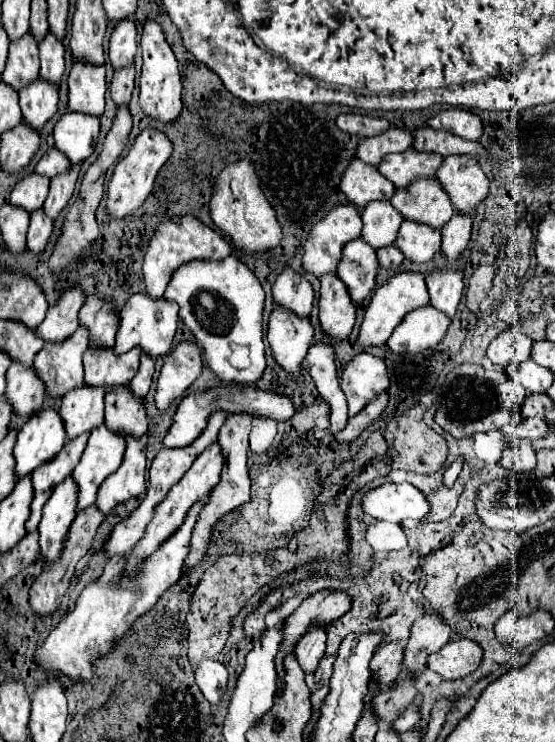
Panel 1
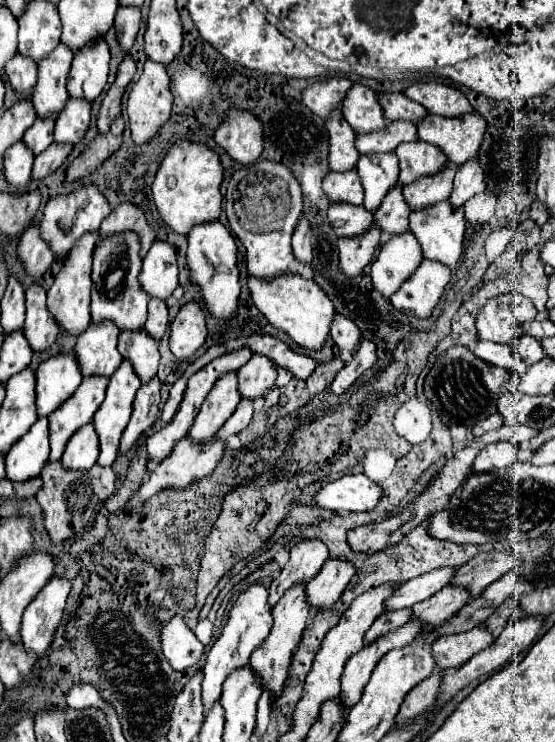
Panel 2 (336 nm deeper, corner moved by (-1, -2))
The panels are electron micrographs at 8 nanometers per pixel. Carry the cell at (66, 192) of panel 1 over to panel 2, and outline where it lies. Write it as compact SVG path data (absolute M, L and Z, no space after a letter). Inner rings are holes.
M70 97L64 105L64 109L58 115L54 139L58 143L78 143L88 129L90 123L90 103L86 99Z

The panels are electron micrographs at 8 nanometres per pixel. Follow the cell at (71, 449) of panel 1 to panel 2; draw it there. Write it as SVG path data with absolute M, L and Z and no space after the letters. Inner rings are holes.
M90 375L84 377L78 391L70 399L62 403L56 411L52 411L50 419L50 461L58 461L64 453L64 447L78 431L78 427L92 421L92 415L98 411L100 403L104 401L104 393L108 387L108 377L104 375Z

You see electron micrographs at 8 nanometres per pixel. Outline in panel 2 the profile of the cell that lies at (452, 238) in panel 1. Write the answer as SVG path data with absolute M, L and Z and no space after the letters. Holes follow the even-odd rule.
M474 157L474 159L466 161L462 167L458 167L456 177L454 177L454 191L450 195L450 203L454 203L454 207L460 207L476 193L482 193L484 189L486 189L484 169L482 169L480 161Z

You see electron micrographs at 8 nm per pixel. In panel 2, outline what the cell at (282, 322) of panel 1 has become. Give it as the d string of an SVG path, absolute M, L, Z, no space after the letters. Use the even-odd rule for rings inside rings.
M256 161L256 163L244 165L232 173L230 183L228 183L228 191L226 191L226 217L228 217L232 233L246 247L246 267L248 267L250 275L274 279L280 273L290 271L290 273L302 273L306 277L312 277L310 265L298 261L294 257L292 245L290 245L290 237L294 233L296 221L300 219L300 213L302 213L300 183L296 181L296 177L292 175L292 171L286 165L274 163L274 161Z

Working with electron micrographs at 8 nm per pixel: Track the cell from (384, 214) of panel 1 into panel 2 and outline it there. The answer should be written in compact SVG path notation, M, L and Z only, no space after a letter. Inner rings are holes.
M378 153L378 155L360 155L358 175L364 187L364 205L368 211L376 211L390 187L398 181L398 157L396 153Z

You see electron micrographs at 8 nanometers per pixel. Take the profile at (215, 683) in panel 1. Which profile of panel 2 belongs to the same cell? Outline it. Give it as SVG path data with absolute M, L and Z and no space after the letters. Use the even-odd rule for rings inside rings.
M176 615L160 629L162 655L176 671L184 671L190 665L198 663L204 655L204 645L196 639L196 635L186 627L182 615Z

